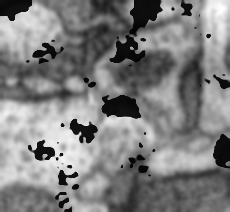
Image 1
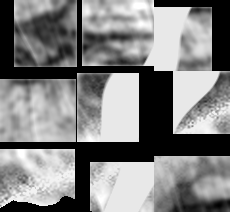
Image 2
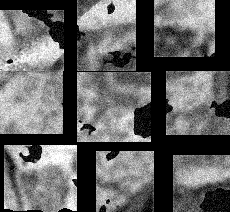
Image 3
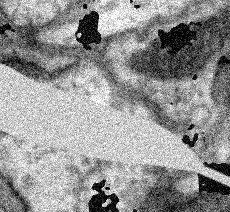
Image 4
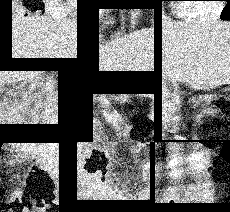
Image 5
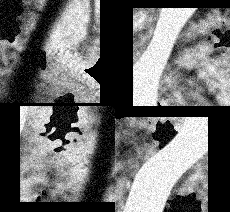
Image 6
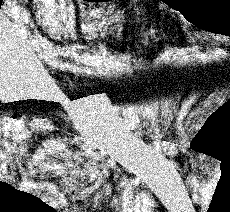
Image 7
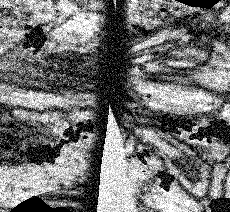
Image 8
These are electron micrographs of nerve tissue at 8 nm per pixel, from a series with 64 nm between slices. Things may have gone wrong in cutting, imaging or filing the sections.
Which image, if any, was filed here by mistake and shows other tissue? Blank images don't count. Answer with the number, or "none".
8

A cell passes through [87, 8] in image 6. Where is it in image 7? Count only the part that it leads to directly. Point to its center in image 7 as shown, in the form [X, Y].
[55, 12]

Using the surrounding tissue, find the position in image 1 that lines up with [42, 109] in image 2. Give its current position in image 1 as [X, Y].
[57, 131]

